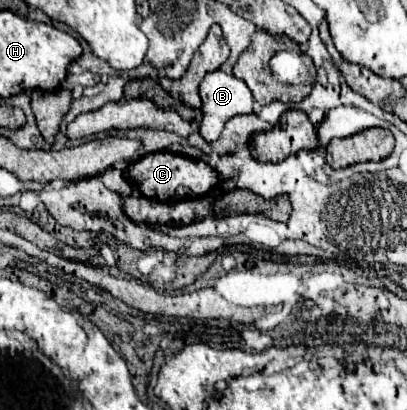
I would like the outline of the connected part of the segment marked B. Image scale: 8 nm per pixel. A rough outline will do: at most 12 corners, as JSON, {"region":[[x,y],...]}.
{"region":[[224,71],[200,83],[200,135],[212,143],[234,115],[252,113],[248,85]]}

